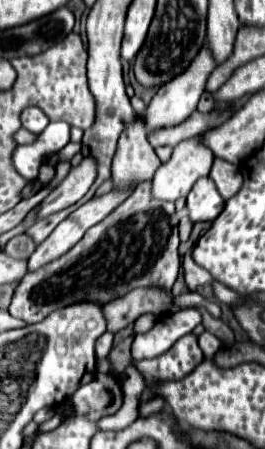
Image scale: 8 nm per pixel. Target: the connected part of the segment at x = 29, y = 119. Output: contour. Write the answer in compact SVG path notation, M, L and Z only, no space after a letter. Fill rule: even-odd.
M27 107L23 113L21 113L21 123L27 131L39 135L47 125L49 125L49 119L47 115L39 109L39 107Z

